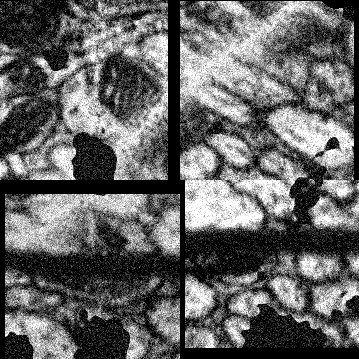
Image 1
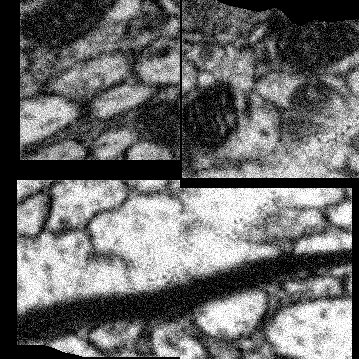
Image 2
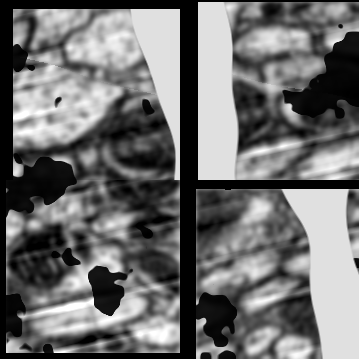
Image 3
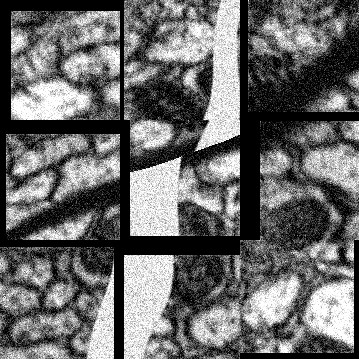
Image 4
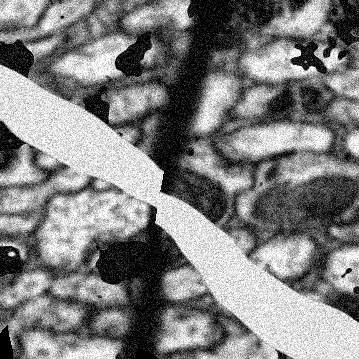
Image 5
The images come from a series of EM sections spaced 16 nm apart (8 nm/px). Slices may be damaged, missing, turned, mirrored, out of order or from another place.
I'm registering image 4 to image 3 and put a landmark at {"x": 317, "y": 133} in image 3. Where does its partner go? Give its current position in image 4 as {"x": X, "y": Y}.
{"x": 248, "y": 273}

